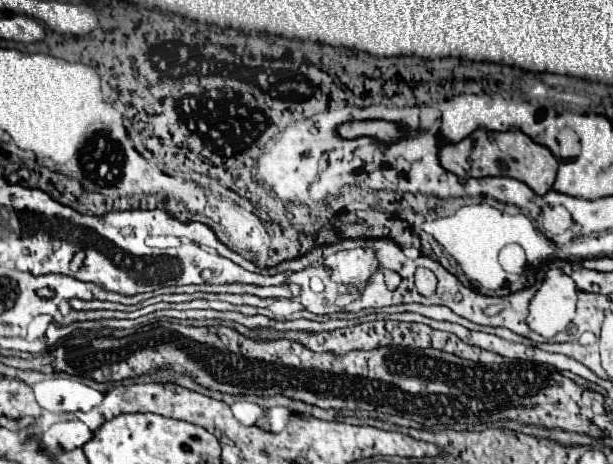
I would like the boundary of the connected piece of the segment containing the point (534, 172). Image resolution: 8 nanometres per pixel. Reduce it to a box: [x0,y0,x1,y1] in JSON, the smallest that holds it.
[438,129,558,195]

